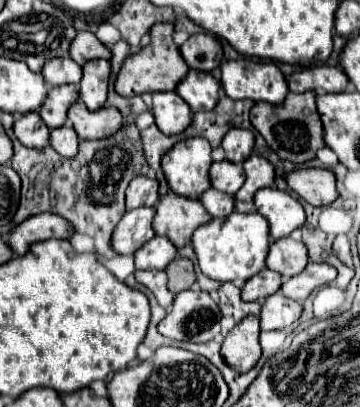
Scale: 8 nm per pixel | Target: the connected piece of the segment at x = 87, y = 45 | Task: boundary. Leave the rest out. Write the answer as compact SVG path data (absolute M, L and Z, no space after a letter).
M77 32L77 36L71 42L69 54L81 66L83 66L83 62L87 62L91 58L105 58L105 60L111 58L109 48L103 46L93 32Z

